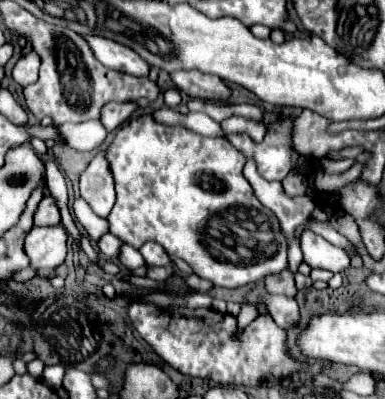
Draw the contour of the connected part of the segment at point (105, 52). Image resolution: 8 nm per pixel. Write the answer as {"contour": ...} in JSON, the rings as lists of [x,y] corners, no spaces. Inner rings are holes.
{"contour":[[[85,36],[85,40],[89,42],[97,60],[101,60],[101,64],[107,68],[133,76],[149,76],[149,64],[145,64],[145,60],[141,60],[141,56],[137,56],[137,52],[133,52],[129,46],[101,36]]]}

